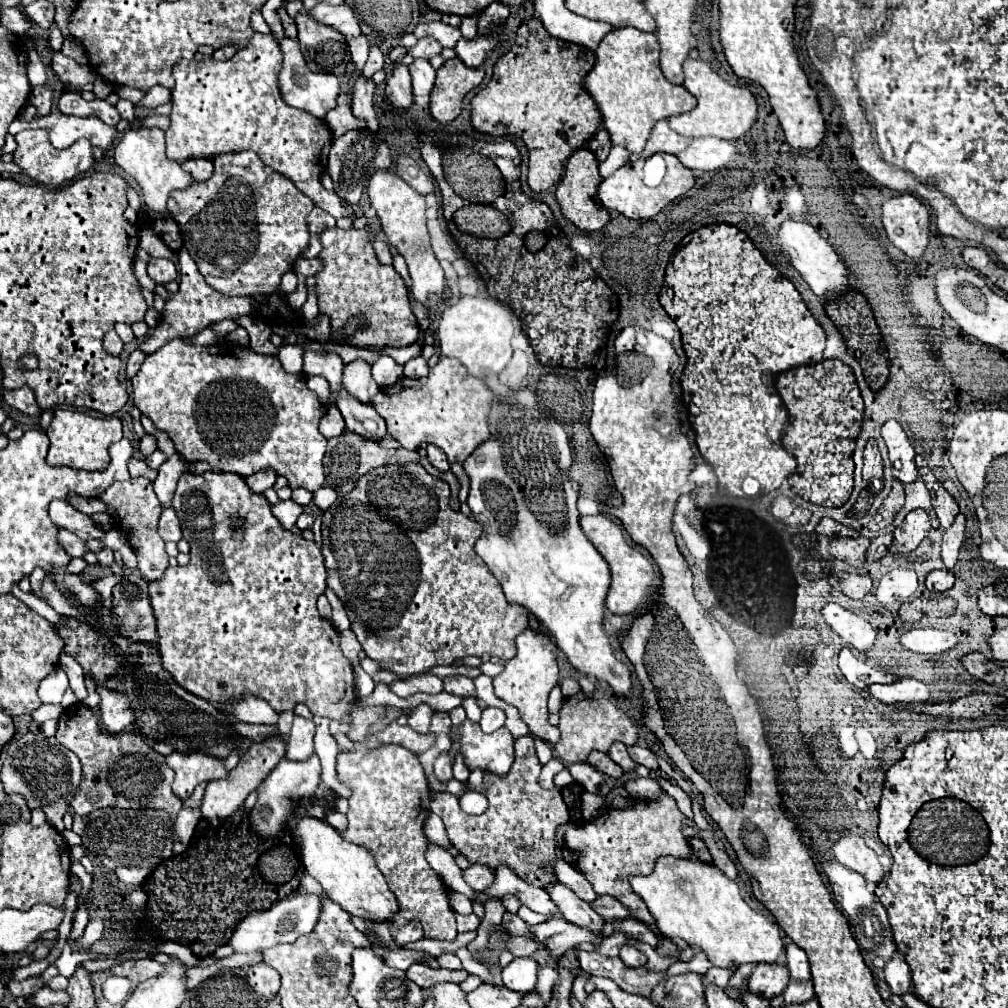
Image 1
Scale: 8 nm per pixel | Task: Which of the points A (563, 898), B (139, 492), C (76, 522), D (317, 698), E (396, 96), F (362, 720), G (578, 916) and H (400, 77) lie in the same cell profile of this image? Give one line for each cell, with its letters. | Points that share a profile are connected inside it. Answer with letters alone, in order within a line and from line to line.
A G
B
C
D F
E H

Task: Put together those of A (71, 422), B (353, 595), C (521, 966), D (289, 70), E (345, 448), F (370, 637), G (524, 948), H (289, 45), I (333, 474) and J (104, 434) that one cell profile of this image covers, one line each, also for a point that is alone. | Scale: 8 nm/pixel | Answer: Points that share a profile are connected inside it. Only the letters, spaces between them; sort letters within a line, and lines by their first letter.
A J
B F
C
D H
E I
G

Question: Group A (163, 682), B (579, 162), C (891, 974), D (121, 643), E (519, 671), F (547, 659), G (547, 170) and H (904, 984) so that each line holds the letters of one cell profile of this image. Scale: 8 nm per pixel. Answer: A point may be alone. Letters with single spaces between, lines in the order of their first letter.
A D
B
C H
E F
G

